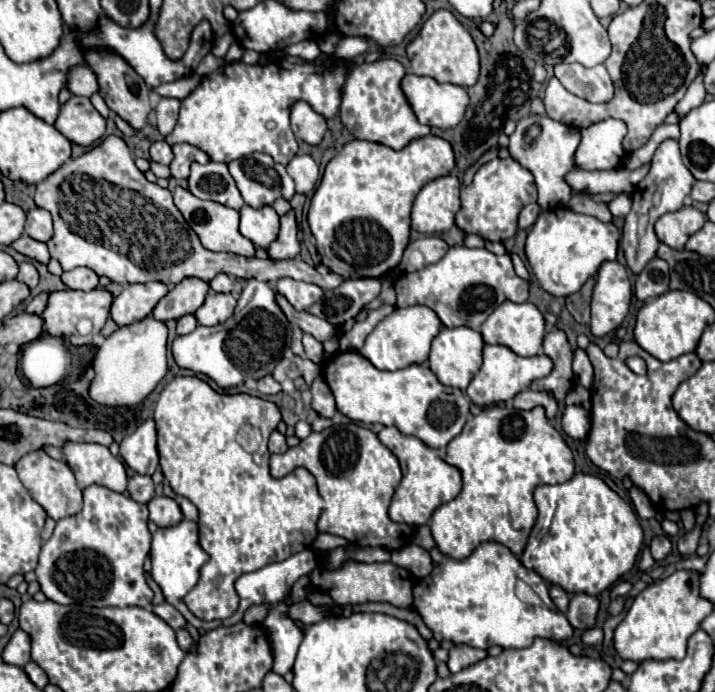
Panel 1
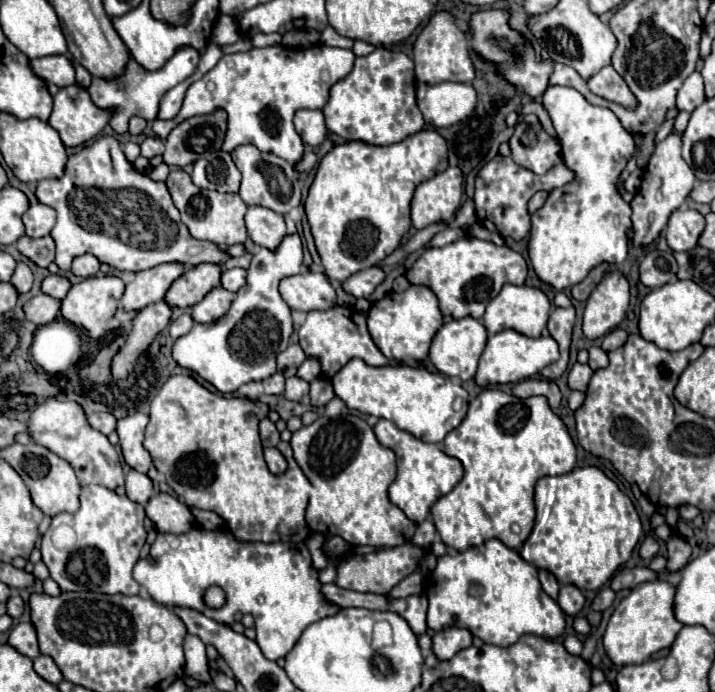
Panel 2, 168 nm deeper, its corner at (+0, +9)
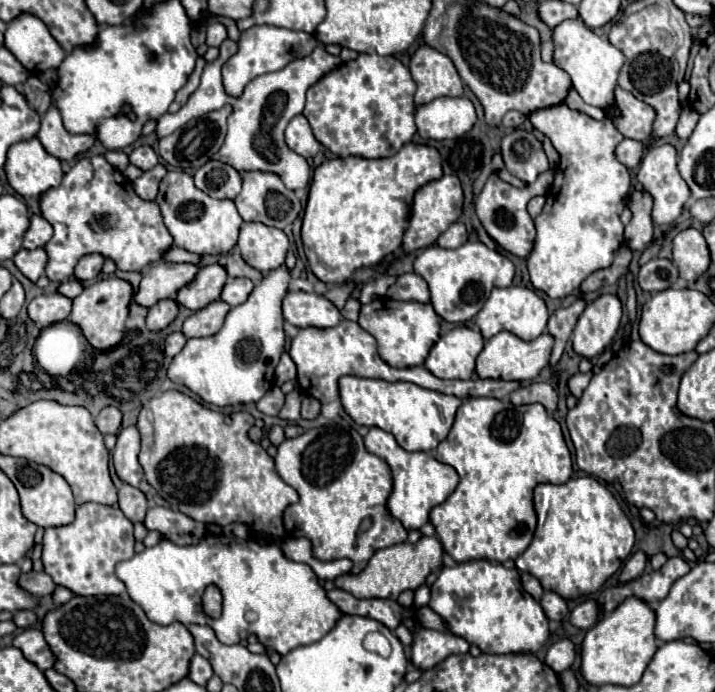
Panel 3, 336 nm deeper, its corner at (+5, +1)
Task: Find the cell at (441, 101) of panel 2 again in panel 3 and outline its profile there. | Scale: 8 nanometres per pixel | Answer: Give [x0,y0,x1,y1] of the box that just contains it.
[415,97,475,141]

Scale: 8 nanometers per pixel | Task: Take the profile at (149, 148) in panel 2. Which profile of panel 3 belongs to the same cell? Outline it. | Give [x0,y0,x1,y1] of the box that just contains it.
[129,145,159,171]

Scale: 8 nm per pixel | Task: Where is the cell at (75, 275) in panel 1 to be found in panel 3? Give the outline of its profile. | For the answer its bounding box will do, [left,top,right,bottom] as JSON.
[75,255,105,281]

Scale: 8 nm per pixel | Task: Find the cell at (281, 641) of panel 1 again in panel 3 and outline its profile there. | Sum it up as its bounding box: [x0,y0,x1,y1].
[115,535,343,655]

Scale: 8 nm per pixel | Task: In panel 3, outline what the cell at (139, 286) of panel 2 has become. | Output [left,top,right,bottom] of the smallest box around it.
[133,261,197,307]

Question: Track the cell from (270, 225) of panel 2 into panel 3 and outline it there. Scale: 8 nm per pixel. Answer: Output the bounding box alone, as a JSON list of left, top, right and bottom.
[237,223,289,273]

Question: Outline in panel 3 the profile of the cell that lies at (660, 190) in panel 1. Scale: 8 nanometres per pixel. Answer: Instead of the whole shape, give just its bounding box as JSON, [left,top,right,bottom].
[637,143,691,225]

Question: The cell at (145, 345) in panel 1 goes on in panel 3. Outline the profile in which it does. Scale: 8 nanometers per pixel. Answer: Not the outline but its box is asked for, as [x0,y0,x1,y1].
[147,299,179,331]

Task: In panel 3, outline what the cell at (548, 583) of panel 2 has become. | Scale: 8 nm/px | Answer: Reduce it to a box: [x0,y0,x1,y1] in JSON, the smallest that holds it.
[521,573,543,601]

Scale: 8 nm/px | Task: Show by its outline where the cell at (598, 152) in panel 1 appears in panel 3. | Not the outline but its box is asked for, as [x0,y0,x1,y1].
[527,103,629,299]

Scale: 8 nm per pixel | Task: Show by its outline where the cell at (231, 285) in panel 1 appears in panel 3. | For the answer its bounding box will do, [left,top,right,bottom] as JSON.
[221,277,253,307]

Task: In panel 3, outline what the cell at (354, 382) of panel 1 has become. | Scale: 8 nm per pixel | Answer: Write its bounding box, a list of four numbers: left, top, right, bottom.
[339,375,461,451]

